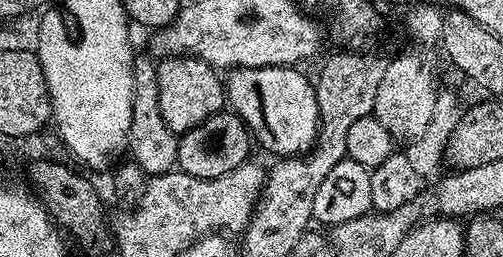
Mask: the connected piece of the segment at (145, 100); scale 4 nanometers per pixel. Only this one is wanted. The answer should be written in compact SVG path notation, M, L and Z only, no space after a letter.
M139 52L134 58L132 71L134 94L132 95L132 125L130 127L129 156L133 164L140 166L147 175L171 172L178 164L179 134L173 133L160 115L160 79L158 61L149 52Z

